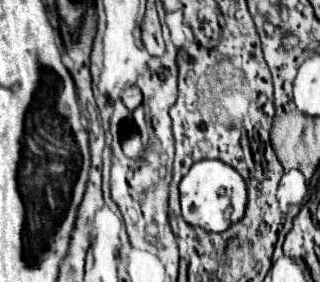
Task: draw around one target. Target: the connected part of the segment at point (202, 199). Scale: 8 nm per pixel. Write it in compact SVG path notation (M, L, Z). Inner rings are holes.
M198 161L180 181L180 203L182 217L192 227L202 227L204 231L226 231L232 223L242 219L246 207L246 183L244 179L222 161Z

